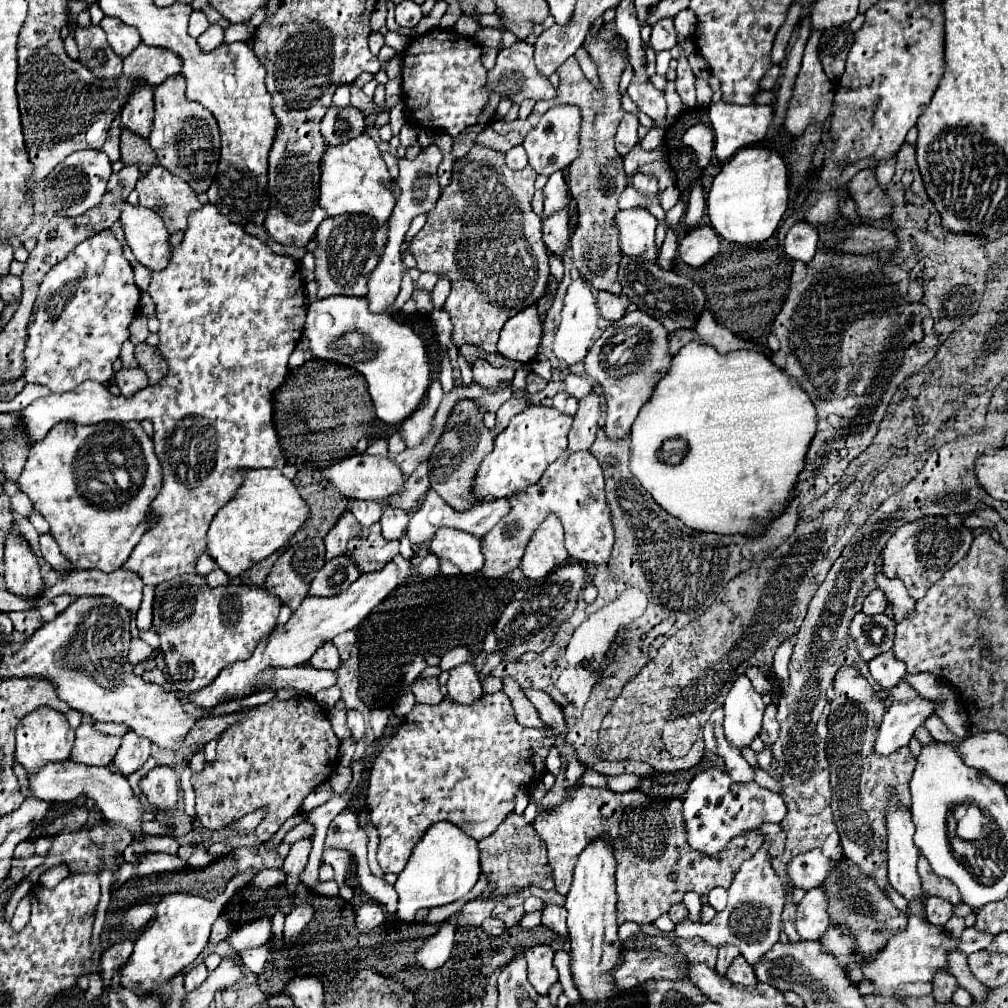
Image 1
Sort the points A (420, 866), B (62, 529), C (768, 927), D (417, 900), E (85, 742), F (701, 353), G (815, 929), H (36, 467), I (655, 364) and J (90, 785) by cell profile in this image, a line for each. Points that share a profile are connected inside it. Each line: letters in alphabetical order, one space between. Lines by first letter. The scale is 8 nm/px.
A D
B H
C
E
F
G
I
J

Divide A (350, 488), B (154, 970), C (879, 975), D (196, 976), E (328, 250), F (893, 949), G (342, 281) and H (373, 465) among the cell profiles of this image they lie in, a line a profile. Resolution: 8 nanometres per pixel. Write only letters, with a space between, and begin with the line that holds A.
A H
B
C F
D
E G

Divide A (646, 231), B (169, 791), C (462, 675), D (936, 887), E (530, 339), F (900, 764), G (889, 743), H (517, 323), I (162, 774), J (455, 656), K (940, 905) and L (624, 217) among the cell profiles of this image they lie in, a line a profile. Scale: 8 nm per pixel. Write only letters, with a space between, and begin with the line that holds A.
A L
B I
C
D
E H
F
G
J
K

